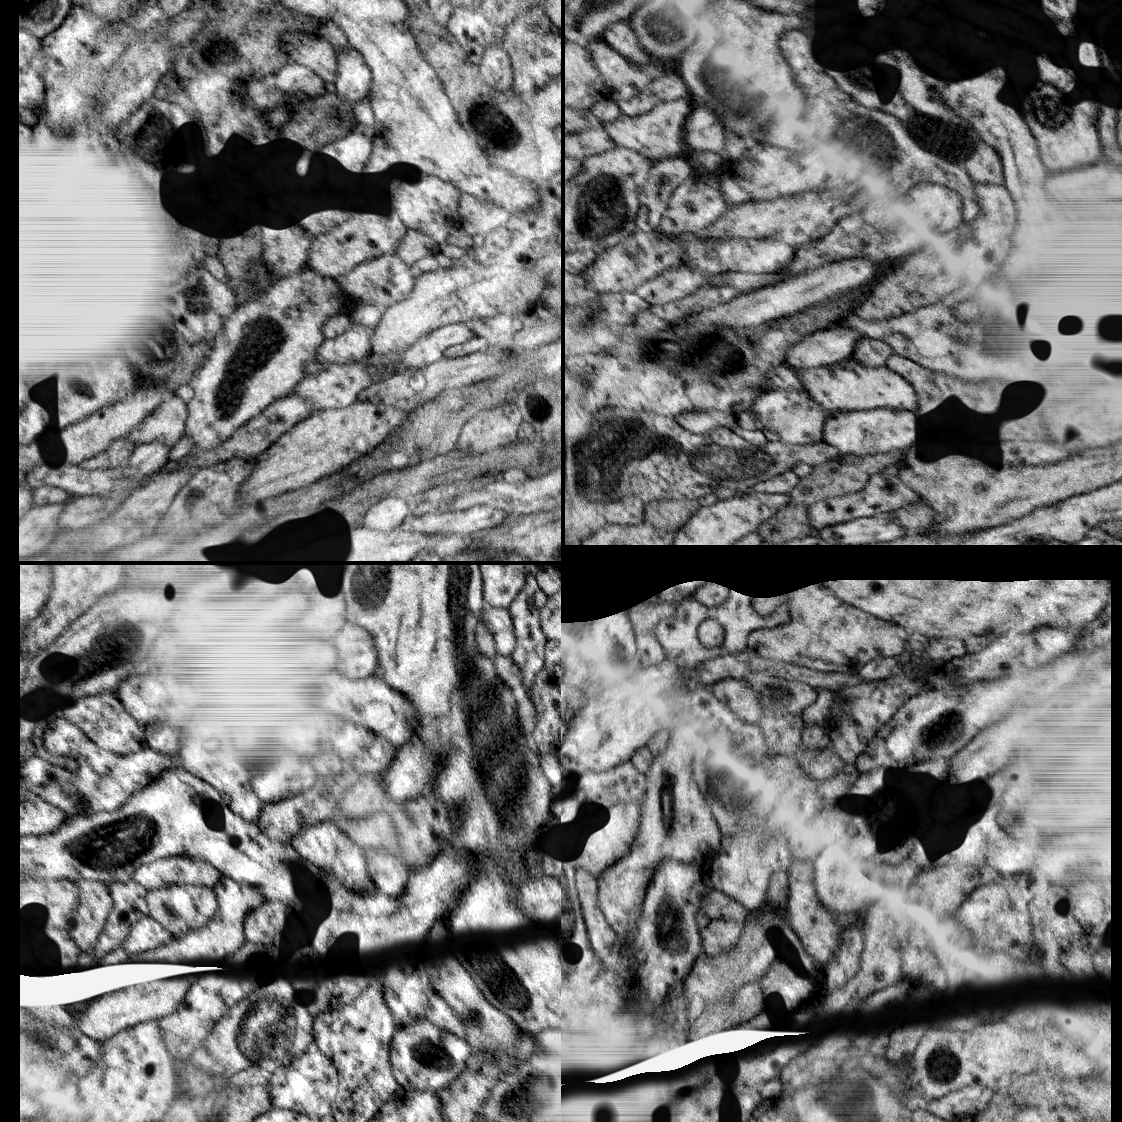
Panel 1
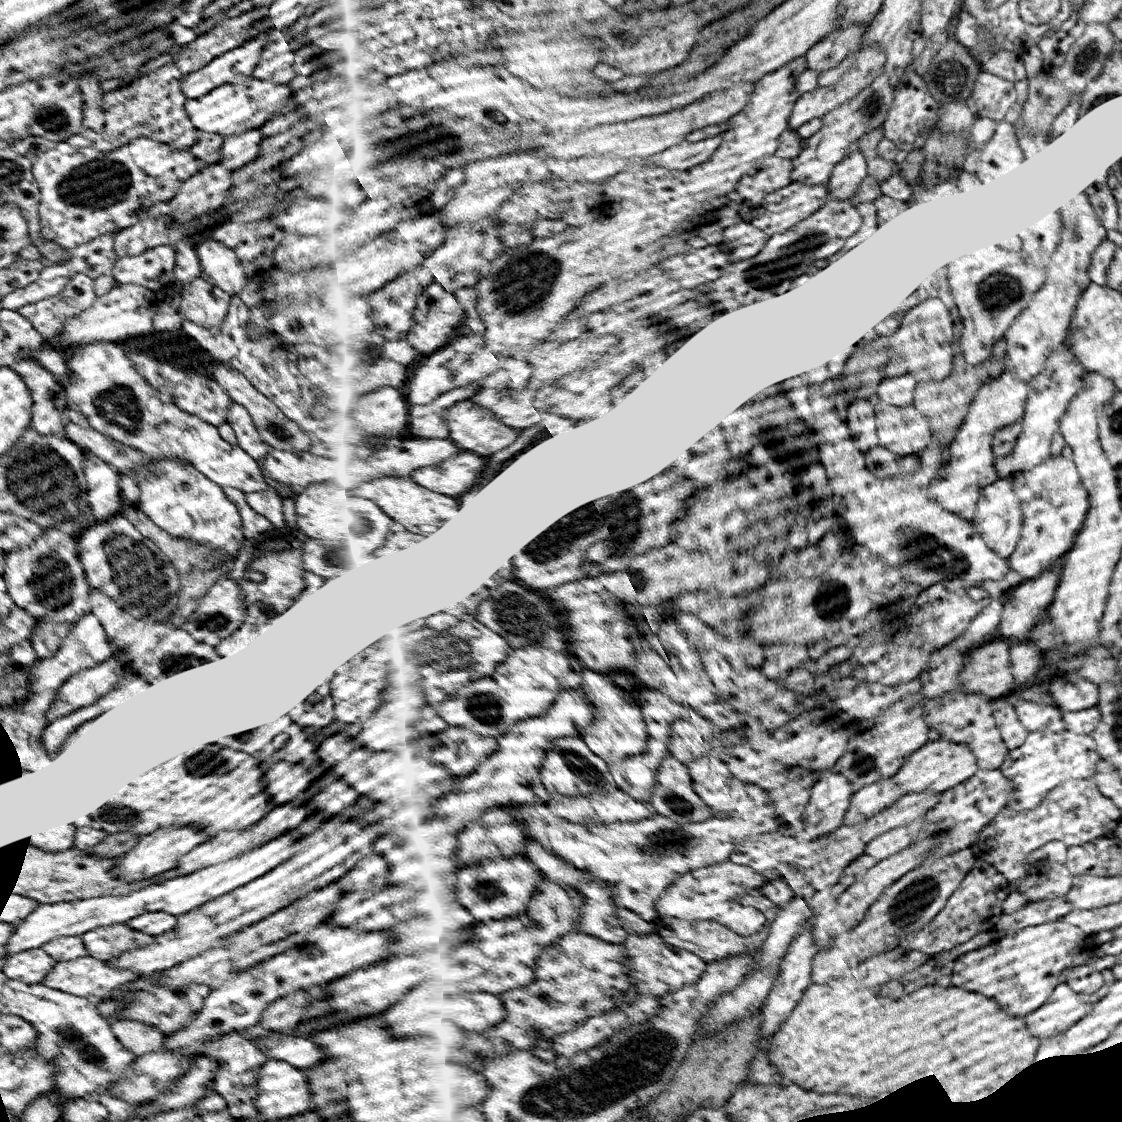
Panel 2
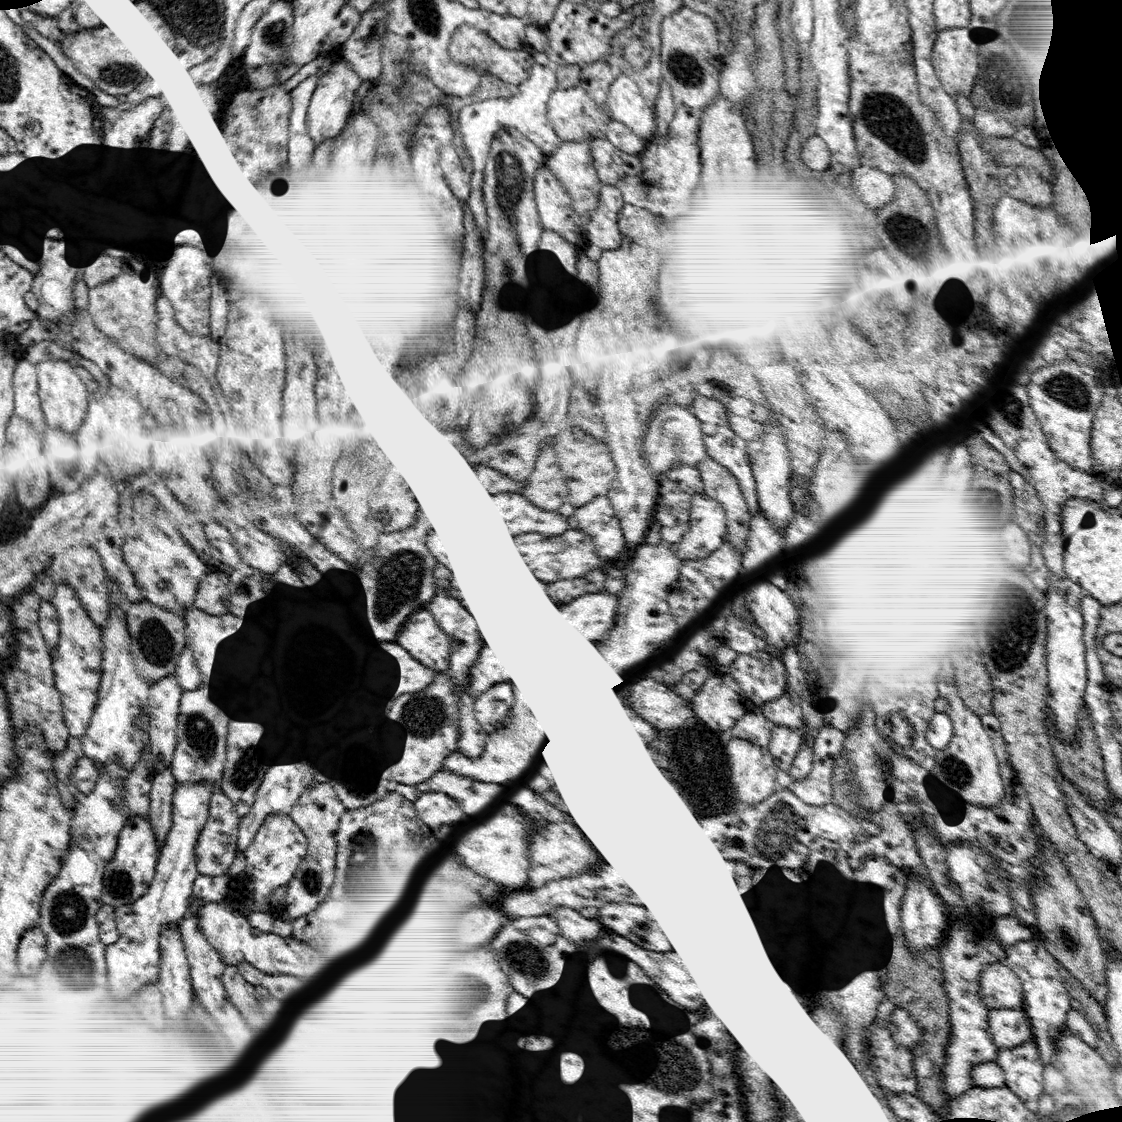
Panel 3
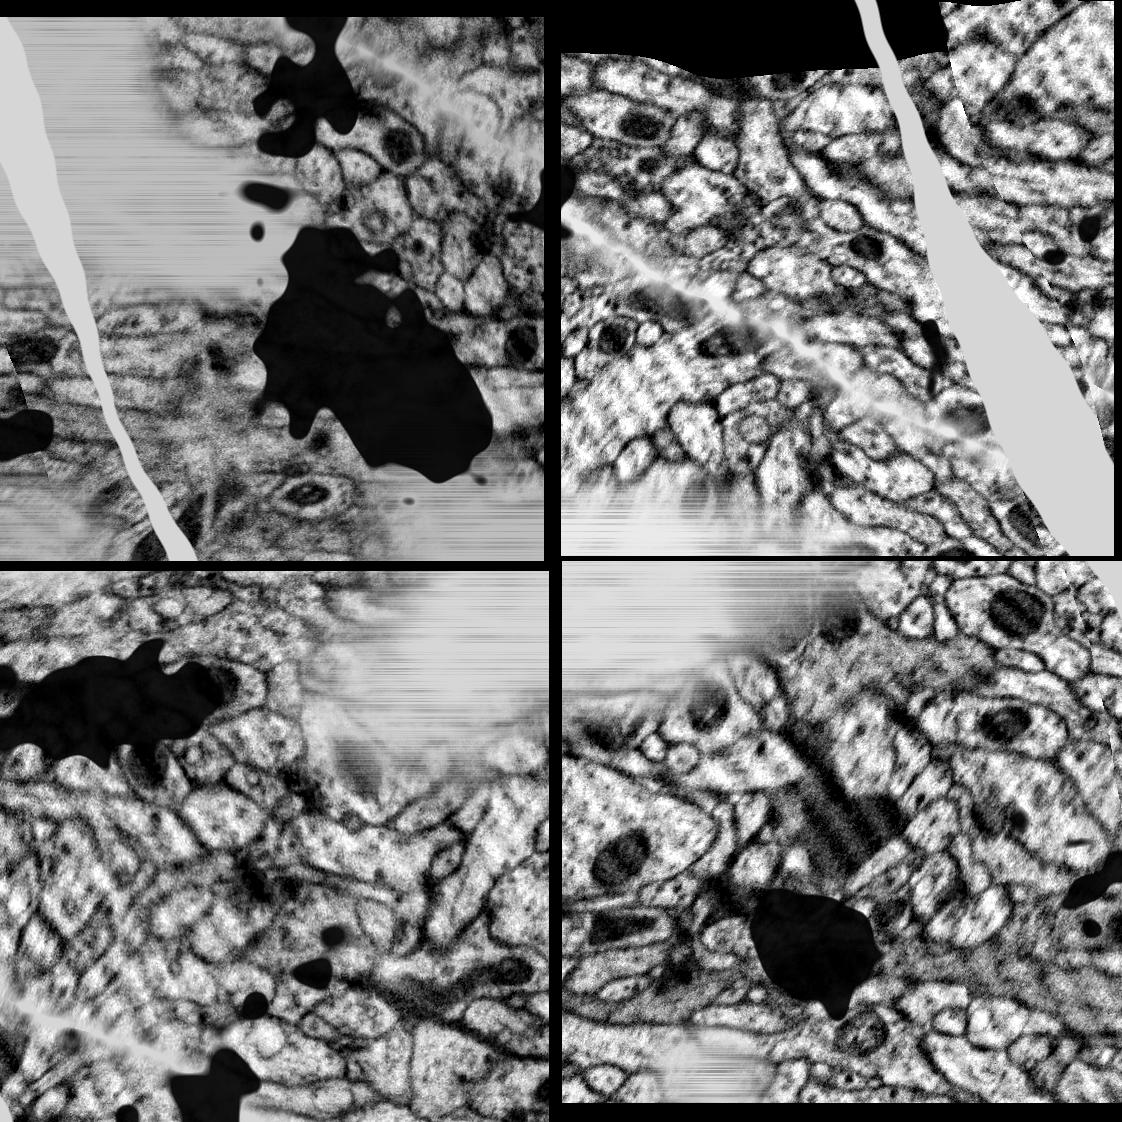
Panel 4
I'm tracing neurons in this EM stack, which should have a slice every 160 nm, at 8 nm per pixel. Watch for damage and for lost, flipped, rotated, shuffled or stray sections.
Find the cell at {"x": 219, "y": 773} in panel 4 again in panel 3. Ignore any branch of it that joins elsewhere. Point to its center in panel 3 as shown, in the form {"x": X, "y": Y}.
{"x": 21, "y": 444}

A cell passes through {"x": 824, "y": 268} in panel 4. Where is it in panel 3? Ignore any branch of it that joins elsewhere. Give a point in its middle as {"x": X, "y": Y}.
{"x": 133, "y": 961}

